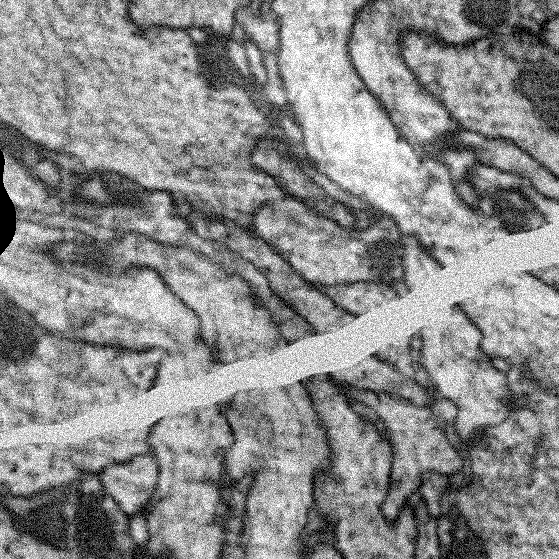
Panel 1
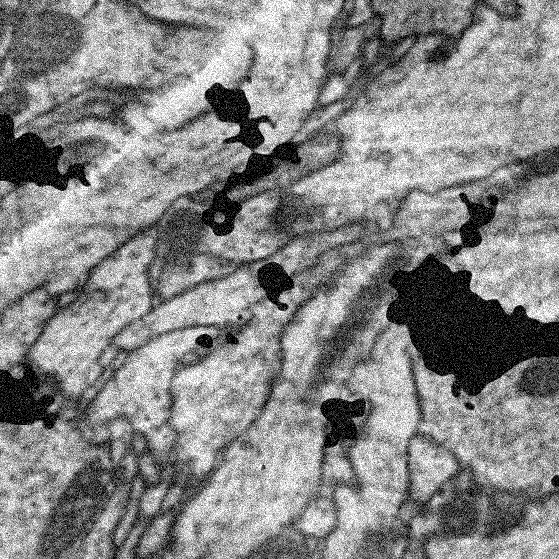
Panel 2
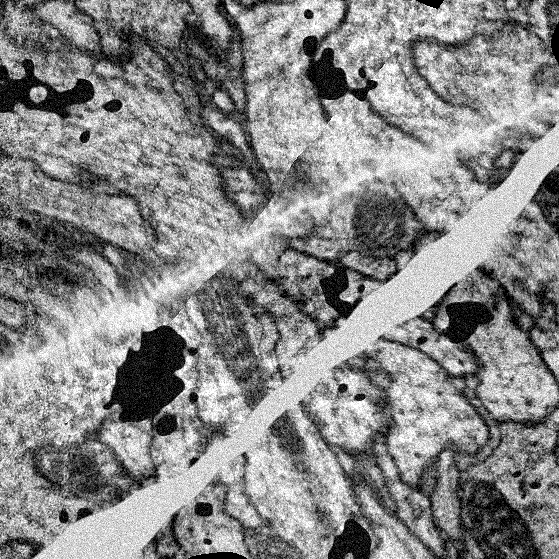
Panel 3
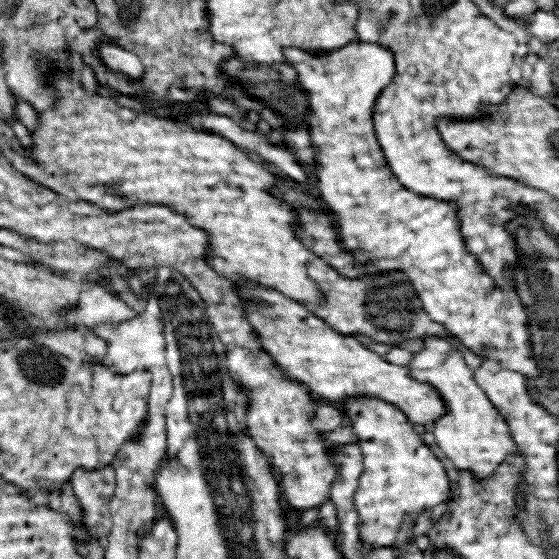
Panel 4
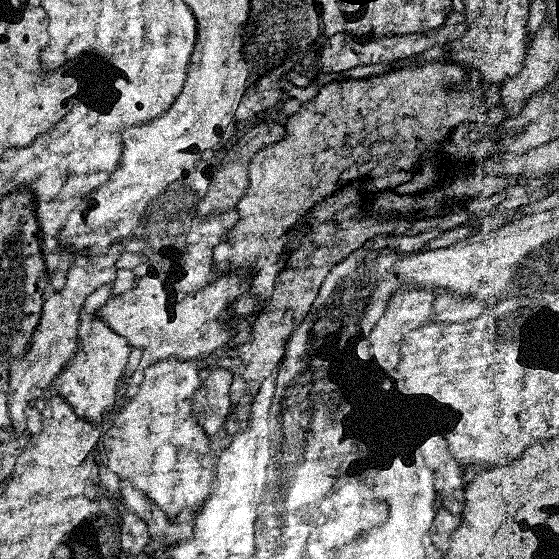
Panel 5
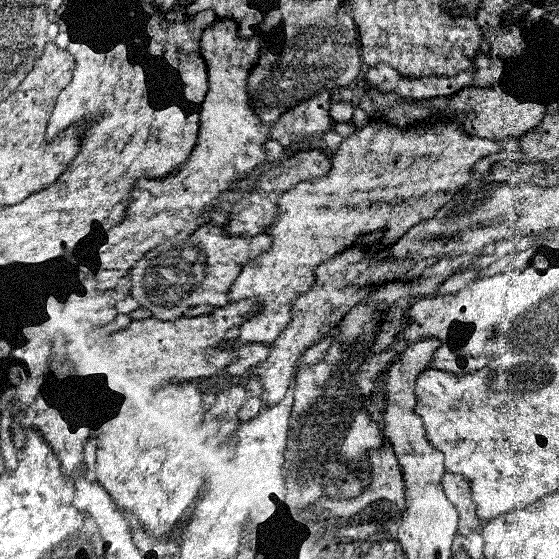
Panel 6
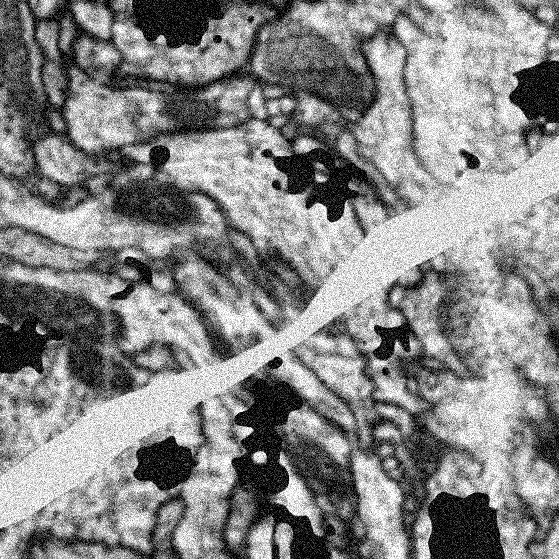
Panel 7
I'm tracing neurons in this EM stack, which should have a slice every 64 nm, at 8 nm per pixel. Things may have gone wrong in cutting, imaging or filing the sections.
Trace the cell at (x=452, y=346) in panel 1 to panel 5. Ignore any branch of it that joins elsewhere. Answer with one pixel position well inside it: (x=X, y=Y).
(x=88, y=383)

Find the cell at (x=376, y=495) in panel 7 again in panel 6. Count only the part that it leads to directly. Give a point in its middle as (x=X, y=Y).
(x=209, y=539)

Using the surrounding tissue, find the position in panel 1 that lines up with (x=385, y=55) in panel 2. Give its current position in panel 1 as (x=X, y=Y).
(x=228, y=55)

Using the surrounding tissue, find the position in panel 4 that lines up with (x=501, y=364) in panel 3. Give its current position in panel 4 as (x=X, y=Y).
(x=453, y=403)

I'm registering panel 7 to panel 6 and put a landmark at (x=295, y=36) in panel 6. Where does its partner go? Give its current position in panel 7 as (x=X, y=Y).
(x=323, y=30)

